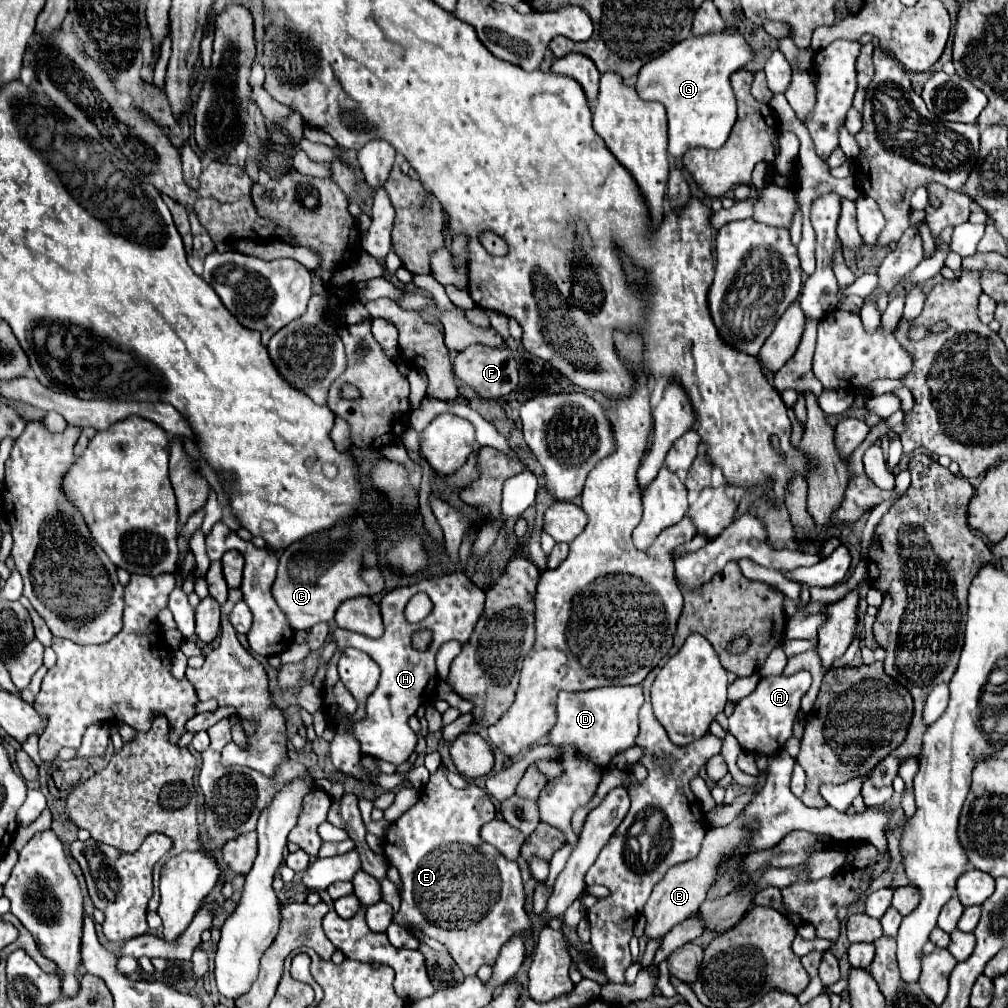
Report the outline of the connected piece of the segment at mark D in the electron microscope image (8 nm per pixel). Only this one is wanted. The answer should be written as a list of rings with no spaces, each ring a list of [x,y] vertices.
[[[642,684],[636,686],[608,686],[586,692],[560,692],[558,694],[558,720],[550,730],[548,740],[558,750],[562,774],[548,778],[538,798],[540,820],[558,828],[566,836],[566,844],[576,846],[580,834],[572,830],[572,814],[584,808],[598,790],[604,770],[612,764],[614,756],[626,752],[638,738],[638,710],[644,704]]]

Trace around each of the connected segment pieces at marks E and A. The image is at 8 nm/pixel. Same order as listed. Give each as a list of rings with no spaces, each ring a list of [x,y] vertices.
[[[440,766],[422,788],[420,800],[414,808],[406,810],[392,824],[390,834],[394,836],[384,836],[384,856],[390,866],[398,868],[402,880],[402,906],[394,914],[394,922],[410,930],[420,930],[428,938],[442,942],[464,976],[476,974],[482,964],[492,966],[500,946],[510,936],[530,928],[532,924],[526,912],[526,892],[518,864],[506,860],[494,846],[480,838],[480,828],[493,820],[495,815],[496,807],[484,789],[476,784],[468,784],[464,790],[450,786]]]
[[[800,670],[792,676],[768,676],[758,682],[752,694],[736,704],[730,716],[730,732],[740,742],[742,750],[752,754],[774,754],[784,748],[786,740],[792,736],[792,722],[800,710],[800,698],[808,690],[810,680],[808,670]]]

